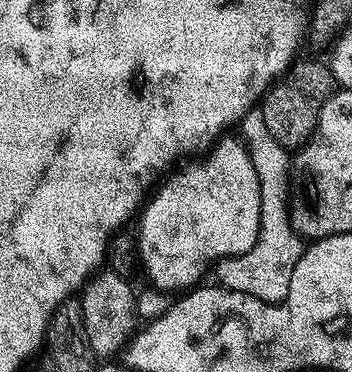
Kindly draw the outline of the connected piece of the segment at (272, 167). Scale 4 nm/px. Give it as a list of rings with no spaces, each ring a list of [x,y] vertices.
[[[260,110],[247,111],[238,125],[248,134],[247,142],[250,144],[252,158],[256,160],[256,172],[262,193],[260,233],[246,254],[221,260],[215,266],[214,275],[216,271],[221,287],[234,289],[238,293],[250,293],[250,297],[258,297],[258,301],[283,303],[286,293],[290,293],[290,276],[294,274],[294,265],[298,265],[302,250],[301,236],[296,234],[288,216],[290,151],[274,141],[274,137],[270,137],[270,129],[266,129],[266,117],[262,117]]]

